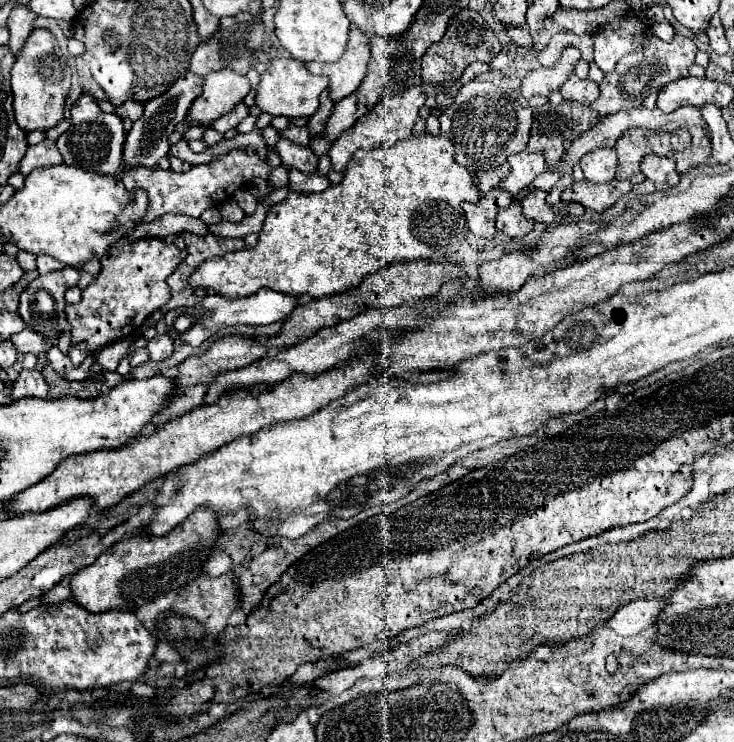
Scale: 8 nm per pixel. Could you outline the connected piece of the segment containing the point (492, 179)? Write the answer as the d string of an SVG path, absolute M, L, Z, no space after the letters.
M499 164L497 168L493 168L493 170L483 170L483 172L473 172L473 176L475 176L475 186L477 186L477 190L481 192L481 194L485 194L485 192L489 192L489 190L493 190L493 188L497 188L499 186L499 182L507 176L507 166L503 166L503 164Z

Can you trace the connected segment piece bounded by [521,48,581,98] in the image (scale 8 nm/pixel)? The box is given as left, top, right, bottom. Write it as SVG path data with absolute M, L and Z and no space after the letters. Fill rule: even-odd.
M567 48L555 66L551 68L541 66L529 72L521 82L521 96L523 98L531 98L531 96L549 98L549 92L559 90L565 84L565 80L573 74L573 68L579 62L579 58L581 56L577 48Z

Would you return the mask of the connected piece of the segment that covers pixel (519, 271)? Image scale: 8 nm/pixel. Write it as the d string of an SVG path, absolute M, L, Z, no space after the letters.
M513 250L497 260L483 262L479 266L479 288L487 294L495 292L515 292L515 288L521 288L521 284L537 276L539 270L531 262L527 250Z

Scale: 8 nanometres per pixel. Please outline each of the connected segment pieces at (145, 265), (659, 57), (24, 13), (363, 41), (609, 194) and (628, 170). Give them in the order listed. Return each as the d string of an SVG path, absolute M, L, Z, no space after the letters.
M123 236L115 242L115 246L111 244L109 254L101 260L103 268L99 276L83 290L83 300L65 308L73 344L85 342L89 352L97 352L111 342L133 336L133 332L139 330L143 322L171 298L165 280L185 260L185 254L185 250L159 238L129 242L129 238Z
M677 34L673 42L663 42L657 36L651 36L645 42L647 42L645 48L623 56L617 62L617 68L601 80L599 84L601 96L591 104L591 108L599 114L599 118L605 118L621 110L641 108L643 100L651 90L661 90L665 84L689 76L689 68L695 62L695 52L697 52L697 46L693 40Z
M15 4L15 6L13 6L11 16L9 16L9 20L7 20L7 28L9 28L9 32L11 32L9 46L11 46L11 52L13 52L13 54L17 54L19 48L25 44L29 32L33 30L35 18L37 18L37 14L33 14L27 4Z
M351 28L345 54L339 62L333 62L333 64L309 62L307 70L311 74L327 76L329 96L333 102L339 102L341 98L357 90L357 86L365 78L367 62L369 62L369 38L359 28Z
M589 180L573 182L561 196L563 202L577 202L585 208L591 208L595 212L603 212L611 208L619 198L621 190L617 188L617 182L605 182L605 184L593 184Z
M629 128L615 144L619 166L617 180L627 180L639 172L639 164L647 154L667 156L669 152L679 152L687 148L691 136L687 130L675 132L653 132L649 128Z

